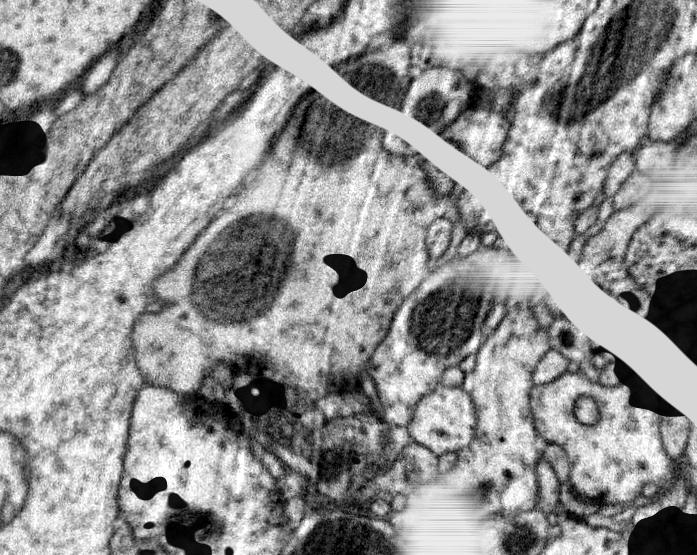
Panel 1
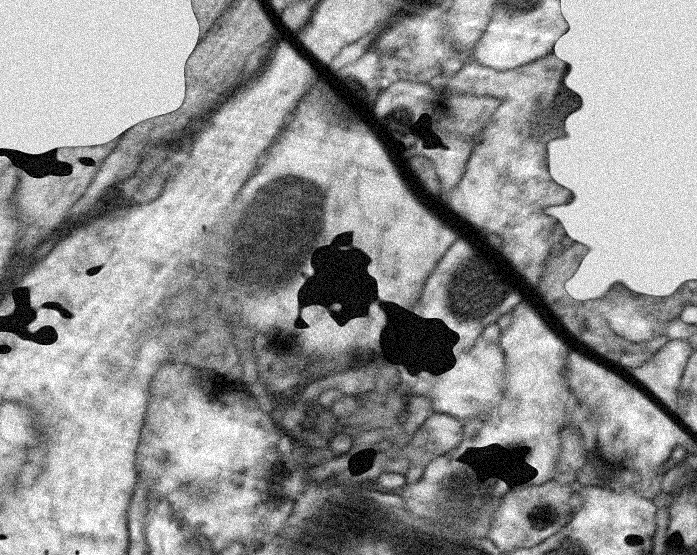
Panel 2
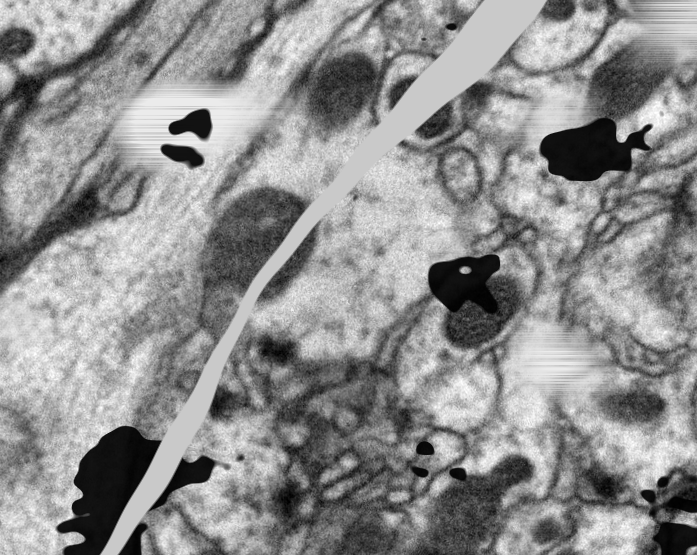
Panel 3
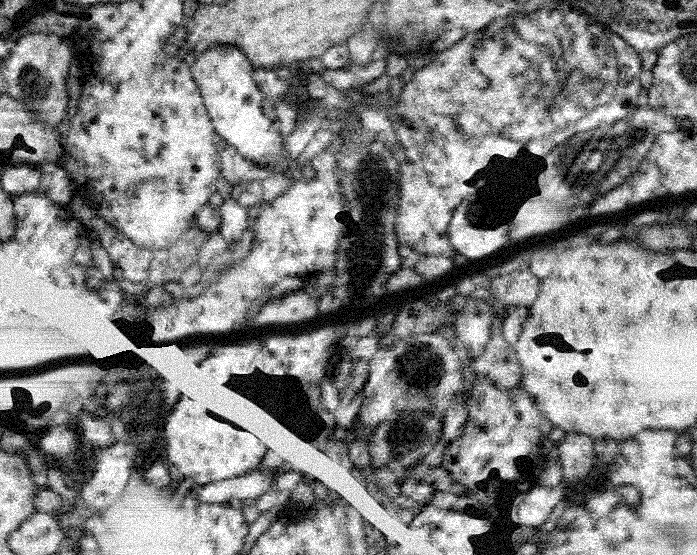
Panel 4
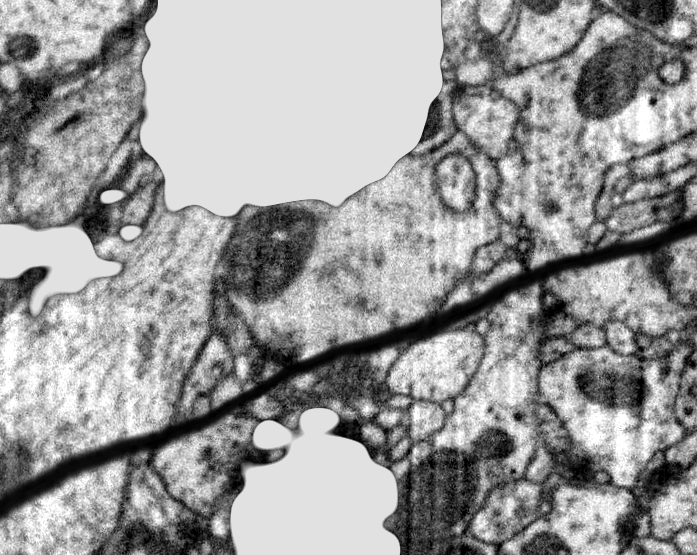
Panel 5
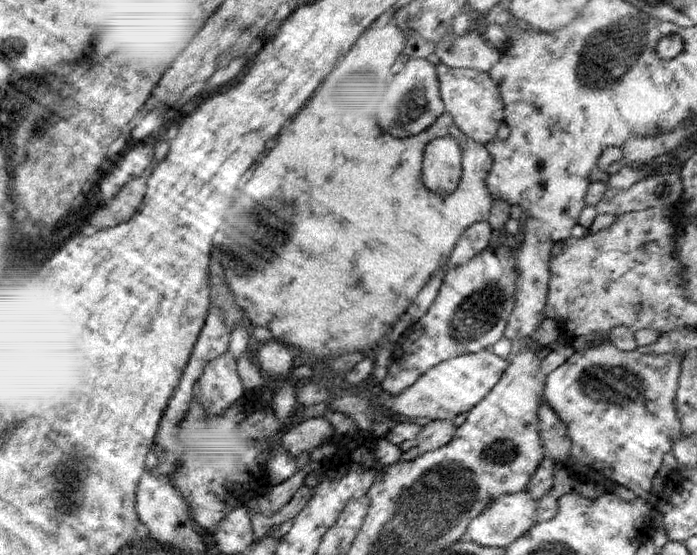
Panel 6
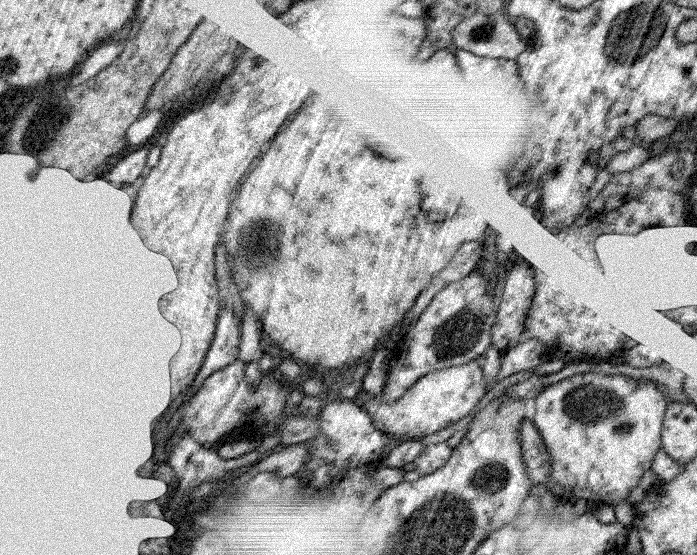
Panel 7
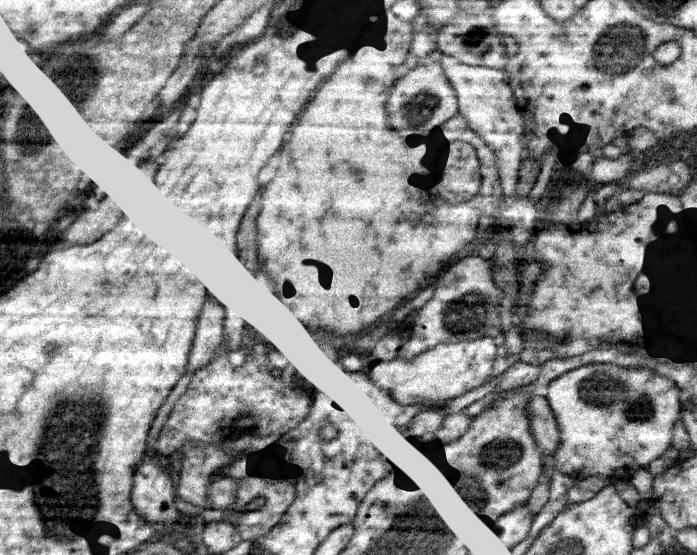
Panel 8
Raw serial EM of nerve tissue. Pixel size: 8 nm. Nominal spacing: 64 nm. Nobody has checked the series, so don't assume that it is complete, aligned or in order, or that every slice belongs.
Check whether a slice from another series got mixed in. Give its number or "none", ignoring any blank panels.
4

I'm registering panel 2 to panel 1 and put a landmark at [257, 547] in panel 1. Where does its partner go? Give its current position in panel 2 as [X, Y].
[257, 520]

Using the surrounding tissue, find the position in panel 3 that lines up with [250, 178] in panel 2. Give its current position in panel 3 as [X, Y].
[222, 190]

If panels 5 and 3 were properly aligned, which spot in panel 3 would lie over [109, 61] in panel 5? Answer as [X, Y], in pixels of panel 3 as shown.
[102, 52]

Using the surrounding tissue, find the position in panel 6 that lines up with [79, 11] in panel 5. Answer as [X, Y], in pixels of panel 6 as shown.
[69, 12]

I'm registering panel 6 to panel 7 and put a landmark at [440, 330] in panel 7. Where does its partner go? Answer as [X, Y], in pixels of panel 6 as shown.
[453, 317]

